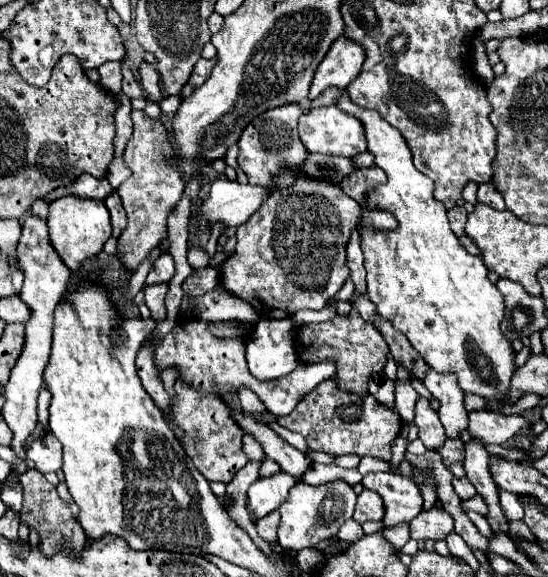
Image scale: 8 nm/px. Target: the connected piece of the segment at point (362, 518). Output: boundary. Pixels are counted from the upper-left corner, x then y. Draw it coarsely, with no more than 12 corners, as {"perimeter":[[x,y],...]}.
{"perimeter":[[371,490],[357,498],[353,518],[359,524],[383,518],[383,500]]}

